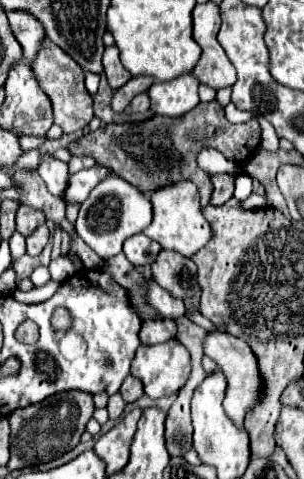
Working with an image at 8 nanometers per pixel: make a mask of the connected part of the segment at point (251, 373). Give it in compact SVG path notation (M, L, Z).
M215 330L215 332L207 332L205 340L203 340L203 352L217 362L217 366L223 370L225 378L227 378L227 396L225 396L225 412L229 414L229 418L237 424L243 426L243 418L247 414L247 410L255 404L259 392L261 392L261 380L259 380L259 370L257 370L257 358L253 356L251 348L247 346L245 340L235 338L227 332Z

